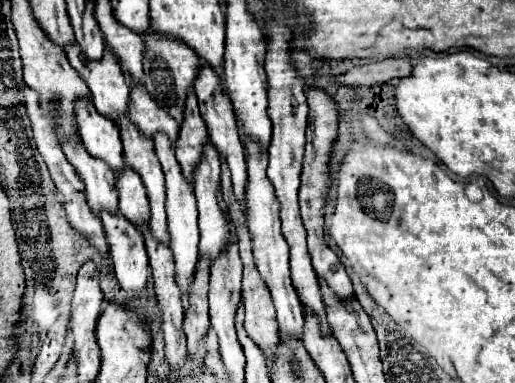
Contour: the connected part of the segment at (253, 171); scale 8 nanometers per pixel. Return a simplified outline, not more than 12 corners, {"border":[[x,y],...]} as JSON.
{"border":[[247,148],[245,212],[255,266],[271,290],[281,336],[301,338],[267,158]]}

